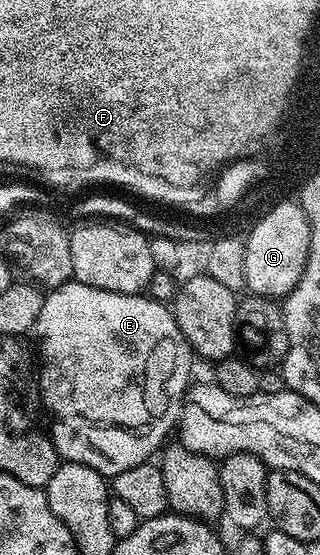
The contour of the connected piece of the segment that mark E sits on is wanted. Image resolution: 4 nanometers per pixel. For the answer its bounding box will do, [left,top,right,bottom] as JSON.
[33,281,196,480]

